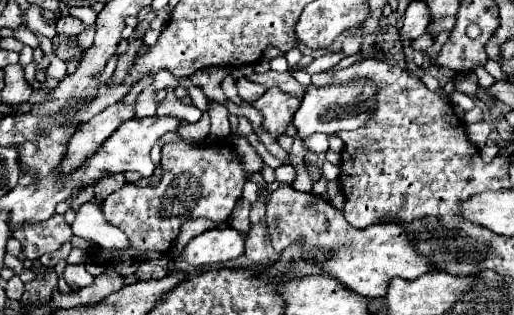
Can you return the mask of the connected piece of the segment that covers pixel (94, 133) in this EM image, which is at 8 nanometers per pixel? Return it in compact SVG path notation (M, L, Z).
M117 103L95 115L89 123L85 123L71 137L71 143L67 145L69 151L61 161L63 177L75 171L79 165L83 165L99 149L99 145L111 135L111 131L115 131L119 123L125 123L129 119L135 119L135 105Z

